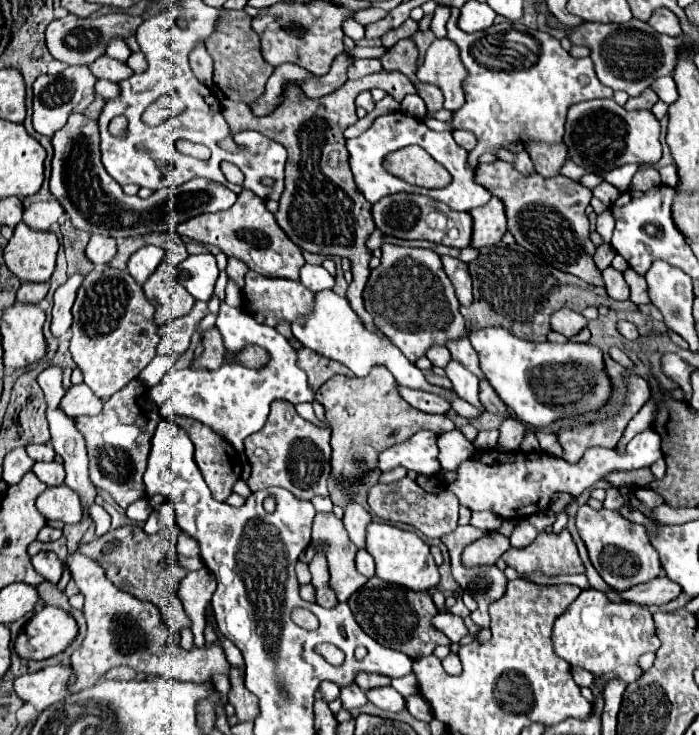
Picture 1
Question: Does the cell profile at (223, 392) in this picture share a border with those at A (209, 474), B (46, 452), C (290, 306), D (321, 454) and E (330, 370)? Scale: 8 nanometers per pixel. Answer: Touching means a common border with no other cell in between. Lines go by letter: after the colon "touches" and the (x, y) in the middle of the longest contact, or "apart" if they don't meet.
A: touches (209, 428)
B: apart
C: touches (256, 320)
D: touches (265, 419)
E: touches (304, 371)

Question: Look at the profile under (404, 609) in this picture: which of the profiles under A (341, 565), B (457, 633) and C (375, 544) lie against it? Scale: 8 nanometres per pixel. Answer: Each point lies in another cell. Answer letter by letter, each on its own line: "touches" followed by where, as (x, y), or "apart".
A: touches (357, 589)
B: touches (439, 630)
C: touches (401, 584)

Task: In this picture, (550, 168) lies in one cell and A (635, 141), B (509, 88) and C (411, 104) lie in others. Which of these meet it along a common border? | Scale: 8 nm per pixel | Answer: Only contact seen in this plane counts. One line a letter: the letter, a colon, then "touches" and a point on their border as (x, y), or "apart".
A: touches (566, 149)
B: touches (544, 142)
C: apart

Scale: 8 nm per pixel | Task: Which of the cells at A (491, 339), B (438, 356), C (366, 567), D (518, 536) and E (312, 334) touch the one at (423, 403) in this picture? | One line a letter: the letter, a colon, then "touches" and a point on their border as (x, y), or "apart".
A: apart
B: apart
C: apart
D: apart
E: touches (428, 391)

